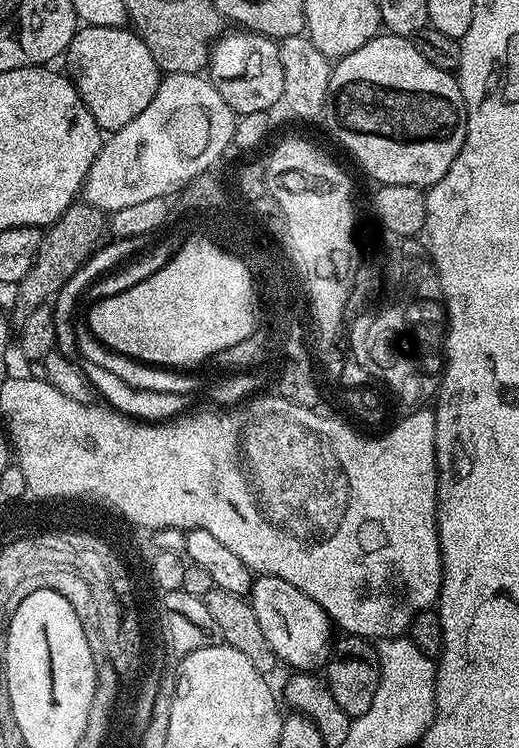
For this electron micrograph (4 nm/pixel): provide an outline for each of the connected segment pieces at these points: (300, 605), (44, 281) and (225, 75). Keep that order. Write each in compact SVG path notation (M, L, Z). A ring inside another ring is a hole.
M257 575L252 582L250 603L277 661L285 660L296 672L315 673L327 665L334 648L334 625L314 598L302 594L298 586L290 586L283 578Z
M77 202L43 231L35 262L27 272L26 278L17 285L18 292L14 304L11 310L8 310L9 324L15 331L19 332L39 306L49 303L92 256L101 243L100 238L103 232L106 232L107 226L107 215L100 208Z
M247 30L225 31L216 37L208 54L207 79L212 81L214 90L226 98L226 106L230 106L237 117L255 112L268 112L277 103L284 99L284 87L282 86L282 62L278 58L279 43L271 36L260 36L257 32Z

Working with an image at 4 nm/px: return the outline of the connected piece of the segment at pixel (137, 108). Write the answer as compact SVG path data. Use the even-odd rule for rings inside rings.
M128 26L123 28L77 27L66 53L67 60L66 72L72 85L78 90L82 102L86 102L90 114L94 114L94 122L98 122L100 129L108 134L126 126L126 122L134 122L134 118L138 118L138 114L142 114L142 110L146 110L146 106L150 106L150 98L154 98L162 79L160 68L154 62L154 54L150 54L146 42L142 42L139 34Z

